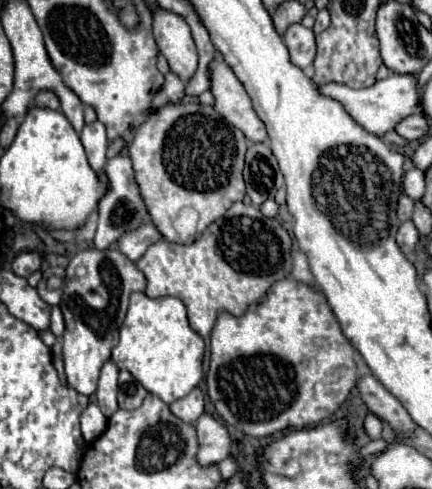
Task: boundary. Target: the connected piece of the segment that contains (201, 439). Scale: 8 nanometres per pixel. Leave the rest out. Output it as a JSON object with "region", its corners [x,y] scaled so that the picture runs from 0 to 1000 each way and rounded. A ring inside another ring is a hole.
{"region":[[[481,845],[454,861],[458,885],[458,951],[481,955],[519,943],[532,930],[532,894],[528,881]]]}

